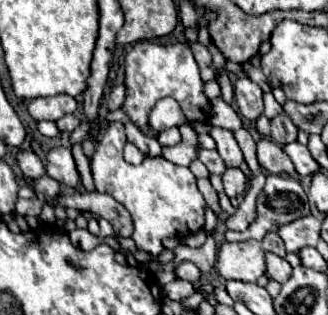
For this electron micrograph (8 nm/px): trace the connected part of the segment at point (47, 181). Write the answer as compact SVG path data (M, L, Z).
M43 175L43 177L37 179L37 181L33 181L31 185L33 185L33 189L35 189L39 195L43 195L45 199L47 199L47 197L49 197L49 199L55 199L55 197L61 193L61 185L59 185L55 179L47 177L47 175Z

